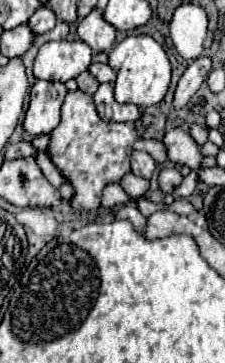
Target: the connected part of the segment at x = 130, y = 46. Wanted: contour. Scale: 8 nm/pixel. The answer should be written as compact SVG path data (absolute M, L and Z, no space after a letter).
M129 35L109 51L109 67L117 73L115 99L133 105L157 105L171 83L171 63L163 47L151 35Z

